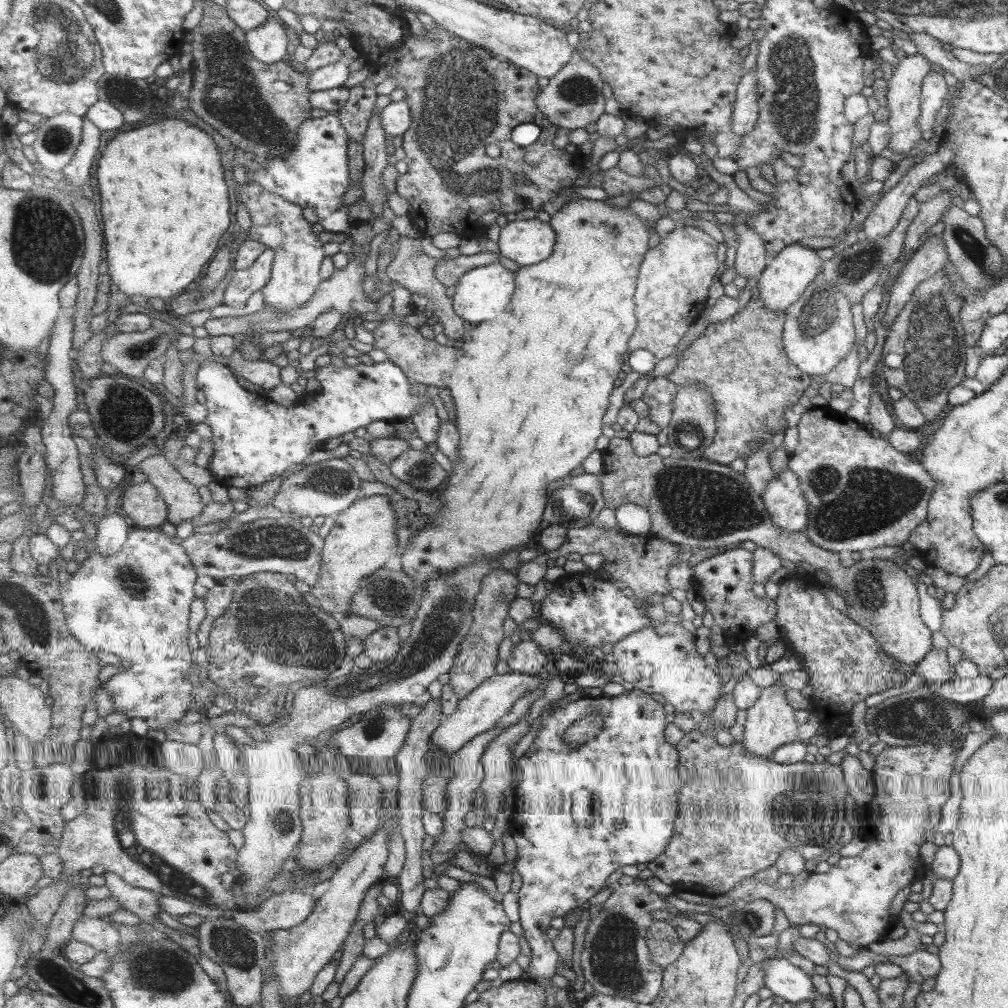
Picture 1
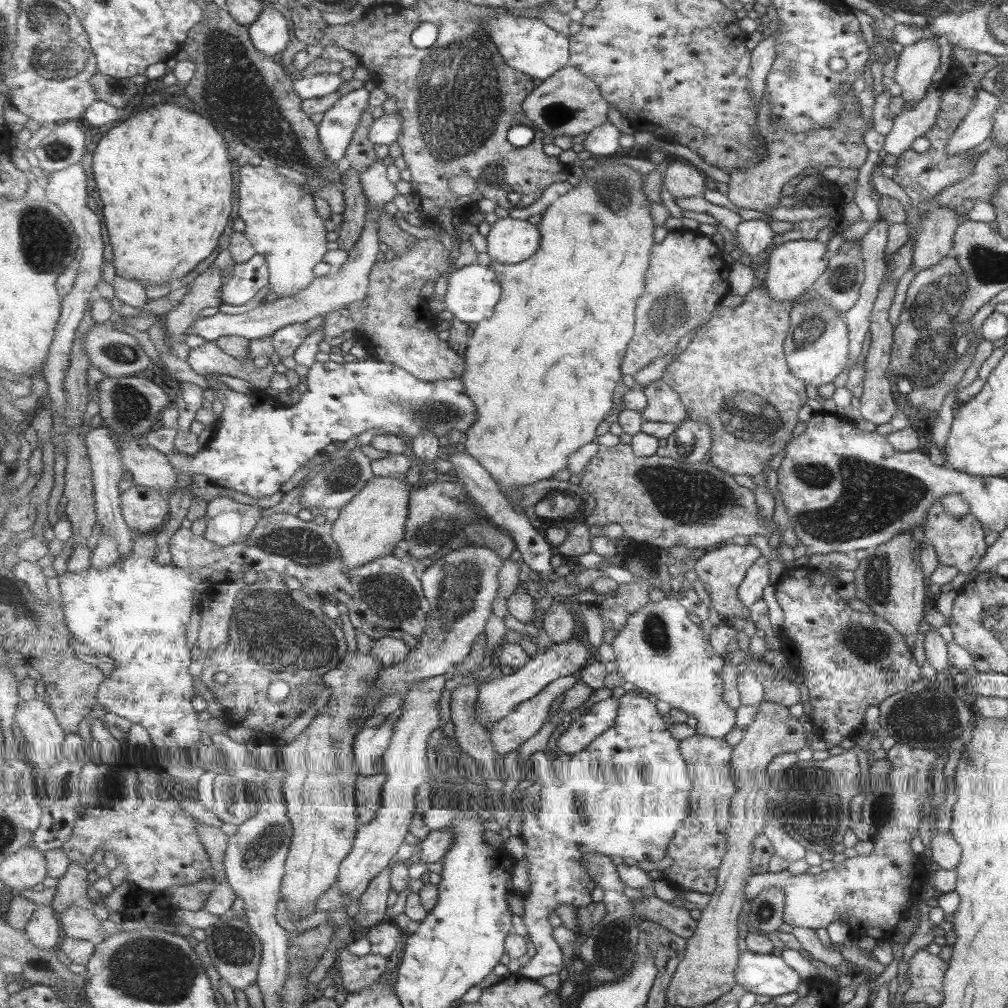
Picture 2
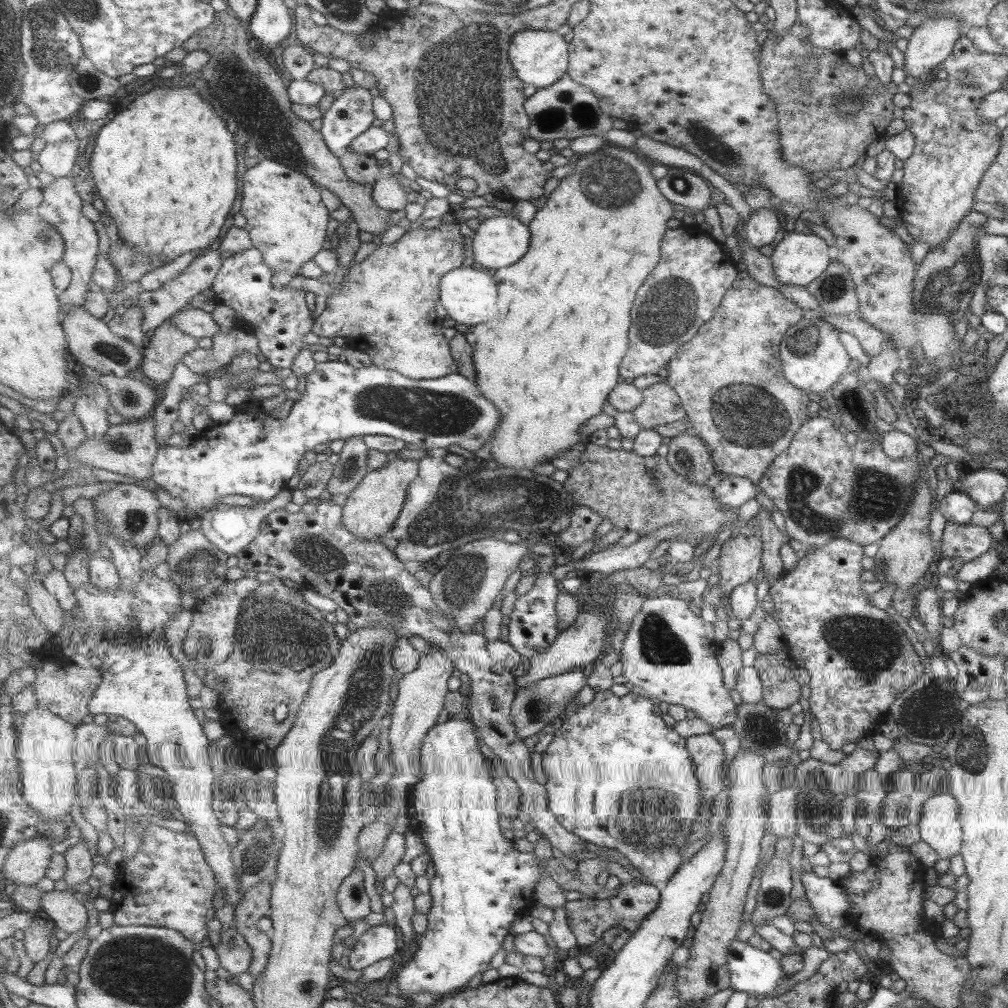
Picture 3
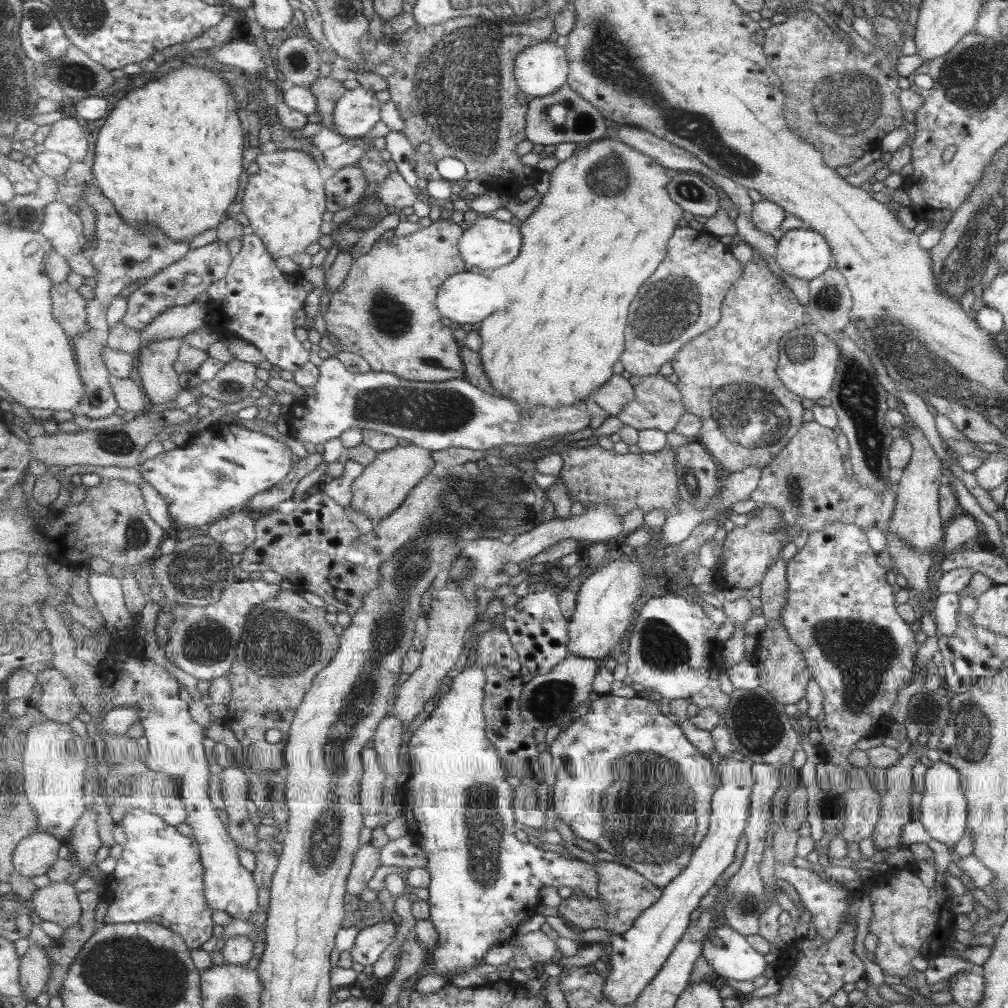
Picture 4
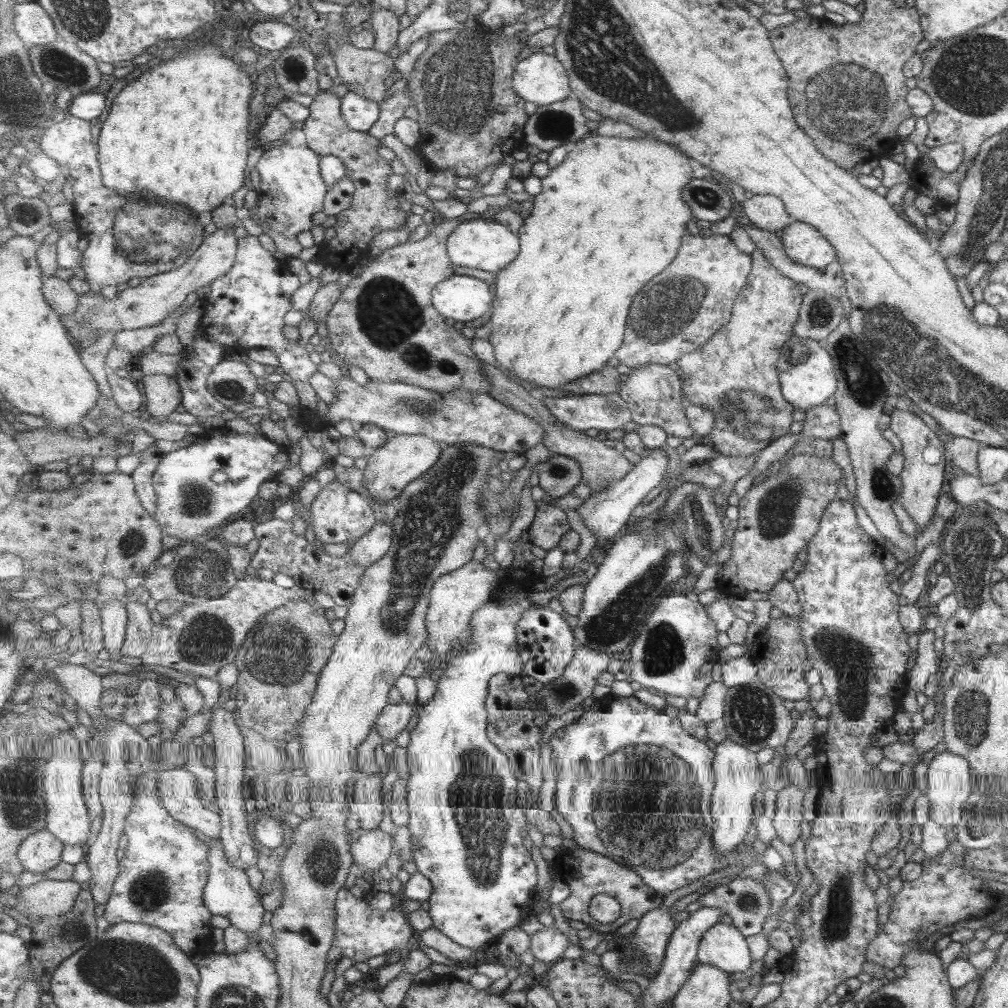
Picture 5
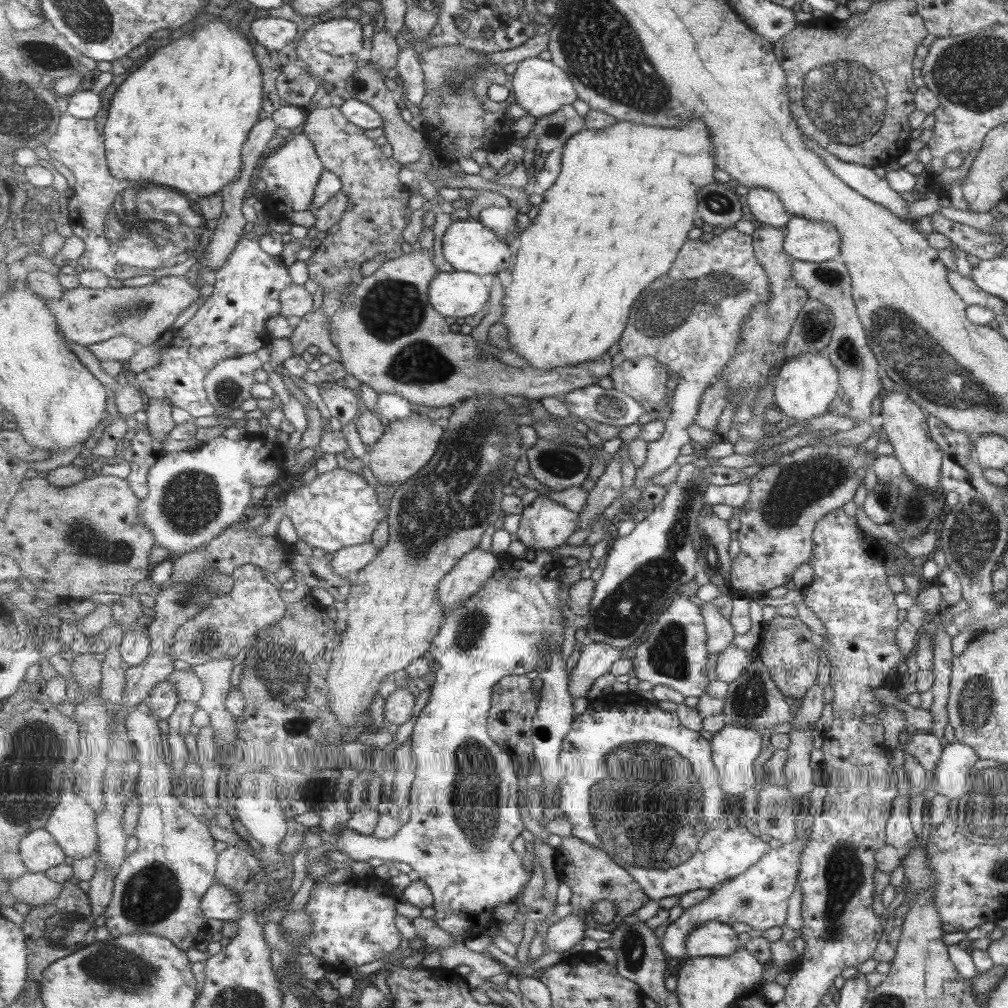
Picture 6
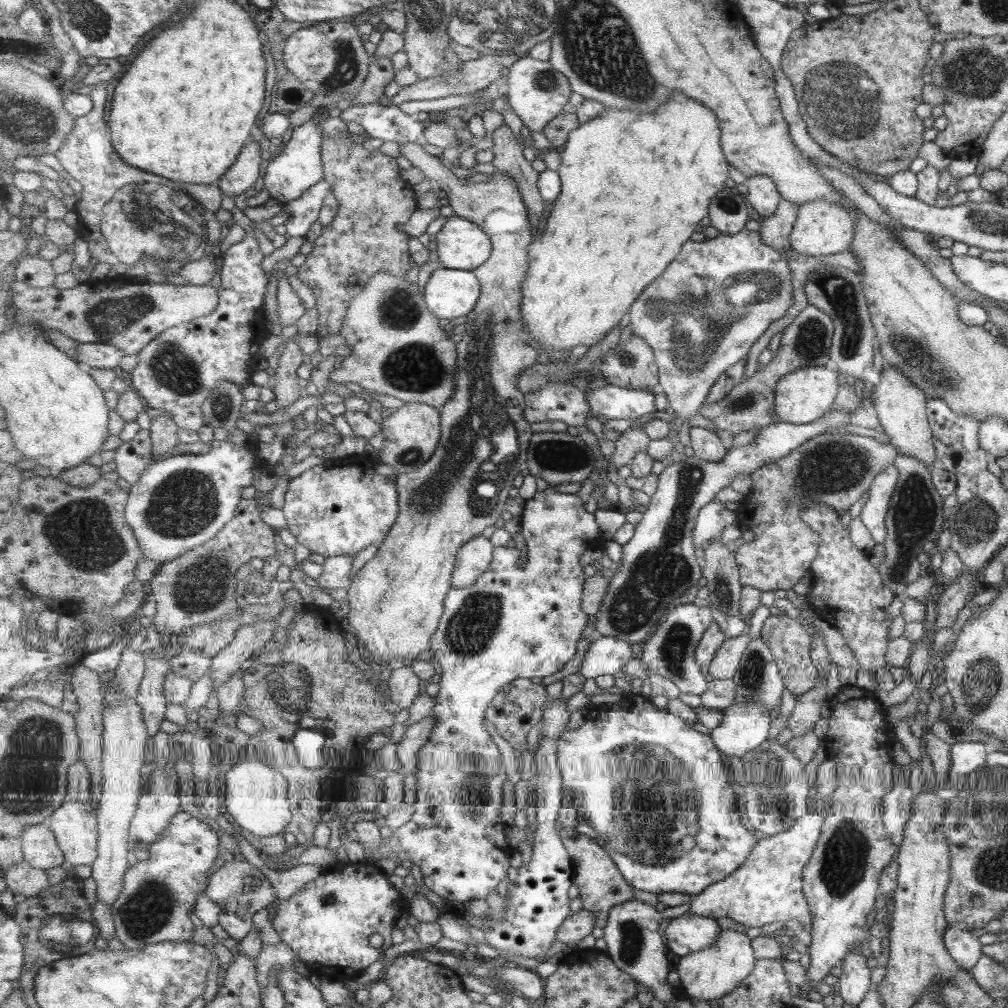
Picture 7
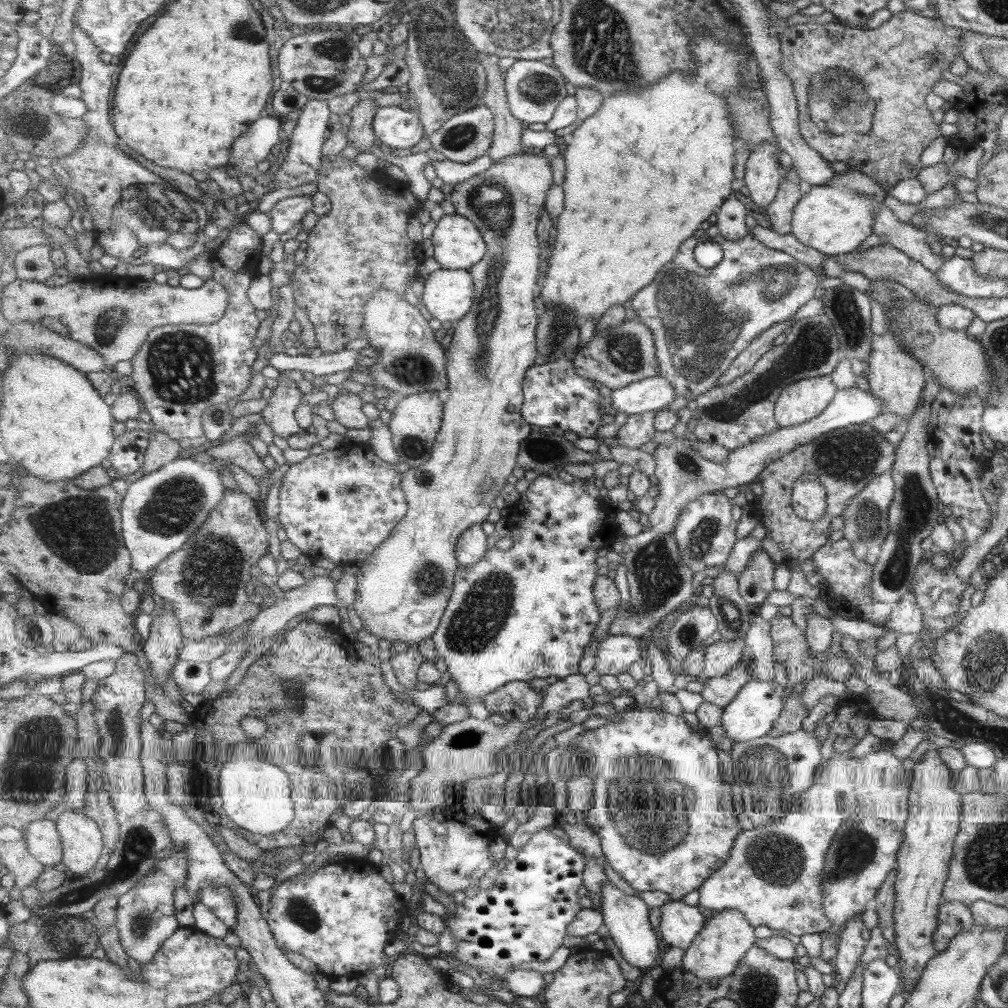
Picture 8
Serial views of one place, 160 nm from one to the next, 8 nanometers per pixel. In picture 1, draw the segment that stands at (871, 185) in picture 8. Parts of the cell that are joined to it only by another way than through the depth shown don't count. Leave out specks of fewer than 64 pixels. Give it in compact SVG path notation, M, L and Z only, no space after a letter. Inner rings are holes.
M791 243L775 259L770 260L768 268L758 278L760 298L765 306L773 312L784 312L785 308L792 306L803 295L805 288L809 287L814 279L820 276L822 261L814 250L810 250L801 243Z

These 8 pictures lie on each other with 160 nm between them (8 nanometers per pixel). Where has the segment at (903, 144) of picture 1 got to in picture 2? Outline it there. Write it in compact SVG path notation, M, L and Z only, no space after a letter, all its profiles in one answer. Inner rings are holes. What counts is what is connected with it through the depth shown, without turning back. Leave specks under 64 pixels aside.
M929 35L930 37L923 37L916 43L903 47L901 52L897 54L897 65L894 70L893 80L902 90L899 97L904 100L905 105L907 102L913 104L913 102L917 102L917 100L924 96L932 83L931 75L935 72L935 68L937 68L939 64L939 45L943 40L940 40L937 35Z

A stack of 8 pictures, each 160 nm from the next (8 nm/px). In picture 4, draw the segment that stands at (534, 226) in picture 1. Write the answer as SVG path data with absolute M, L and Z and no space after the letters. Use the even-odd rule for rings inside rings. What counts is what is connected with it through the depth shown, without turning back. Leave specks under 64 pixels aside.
M478 217L460 238L461 257L464 258L467 268L494 271L512 264L524 247L524 235L520 227L513 220L501 221L493 217Z

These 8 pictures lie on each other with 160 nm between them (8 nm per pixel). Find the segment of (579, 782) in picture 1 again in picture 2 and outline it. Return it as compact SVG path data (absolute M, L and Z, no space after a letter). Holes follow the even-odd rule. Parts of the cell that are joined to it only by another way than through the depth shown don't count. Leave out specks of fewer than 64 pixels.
M603 687L593 691L587 701L563 717L562 723L552 733L547 750L554 752L555 760L551 760L543 752L534 753L530 759L537 780L532 788L521 792L524 816L521 838L525 841L525 859L529 864L529 890L524 899L525 911L522 918L528 930L527 936L536 947L537 954L525 966L520 967L518 972L534 981L551 974L564 975L569 965L561 950L562 946L553 938L549 914L555 914L558 904L578 907L593 902L591 892L595 890L597 883L591 879L582 856L593 851L605 856L620 855L641 862L659 862L667 857L677 828L689 819L689 798L692 796L693 779L689 773L688 762L682 756L680 741L673 737L670 727L667 728L667 722L663 720L663 715L659 714L655 703L641 690L629 691L619 698L619 712L613 726L601 736L597 736L583 752L565 754L559 750L559 739L567 733L573 722L587 714L598 702L613 696L614 689L611 688Z

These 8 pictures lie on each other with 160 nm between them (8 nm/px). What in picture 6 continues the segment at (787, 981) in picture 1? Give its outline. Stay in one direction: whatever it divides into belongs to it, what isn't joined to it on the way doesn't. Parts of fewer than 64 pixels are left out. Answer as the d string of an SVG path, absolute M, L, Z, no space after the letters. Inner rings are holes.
M721 921L703 923L688 934L687 956L694 959L706 956L731 956L740 947L737 934L730 924Z

